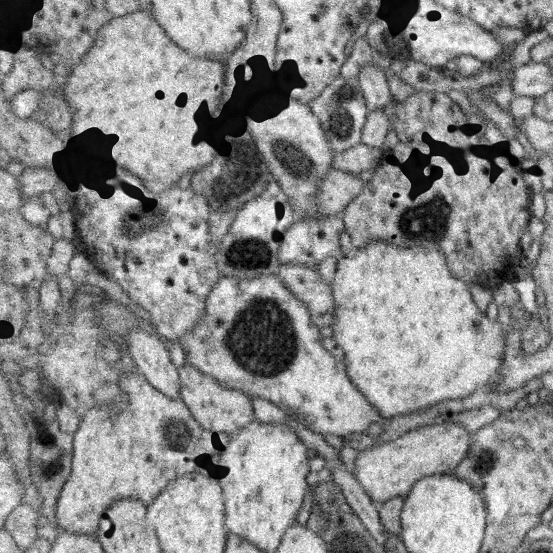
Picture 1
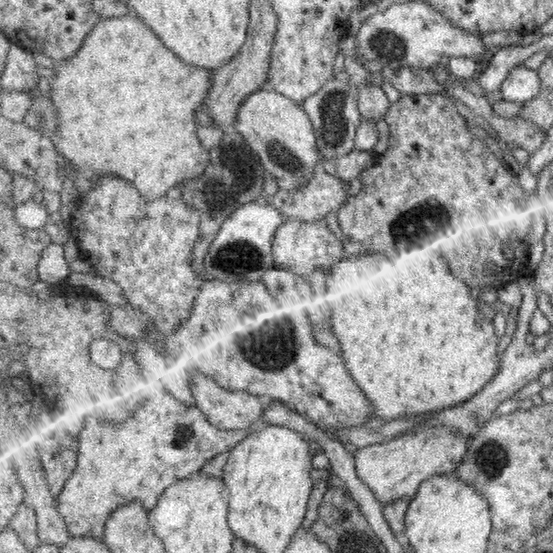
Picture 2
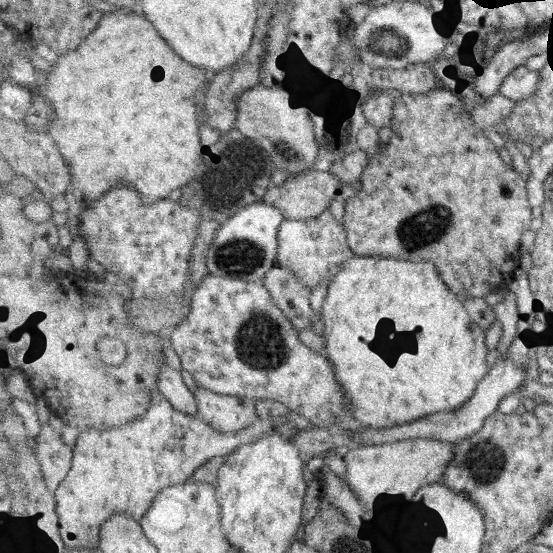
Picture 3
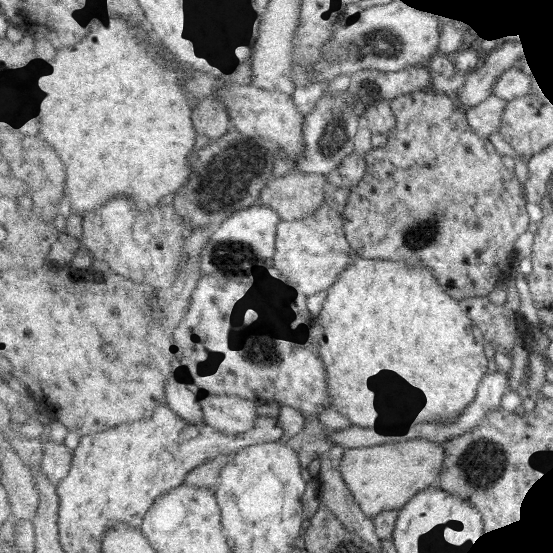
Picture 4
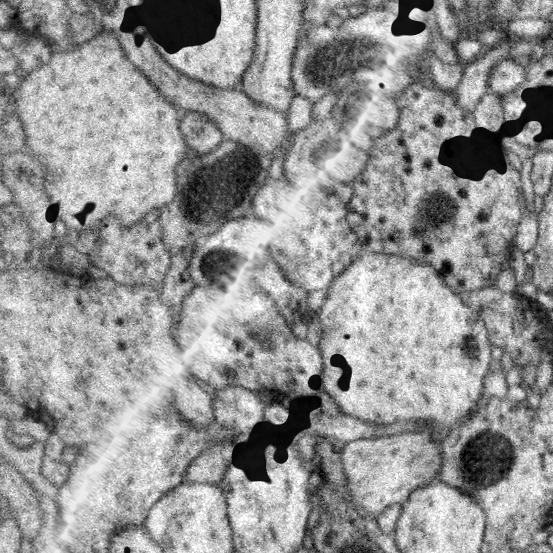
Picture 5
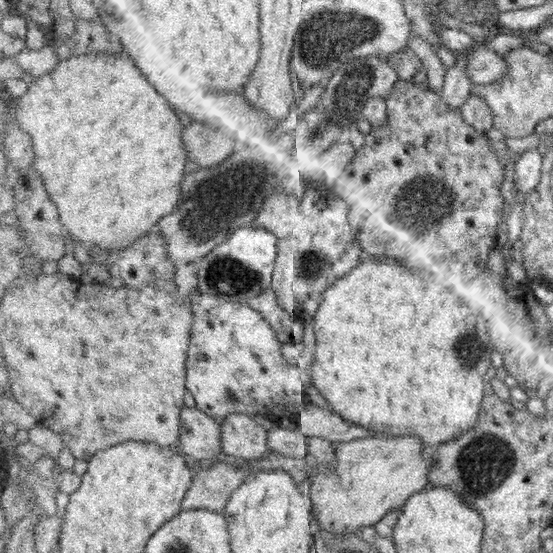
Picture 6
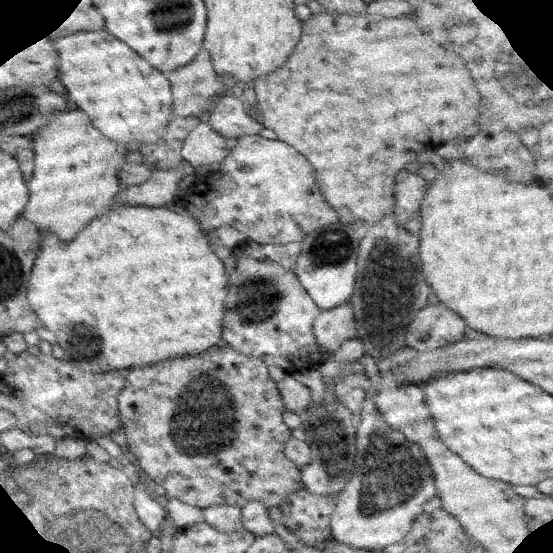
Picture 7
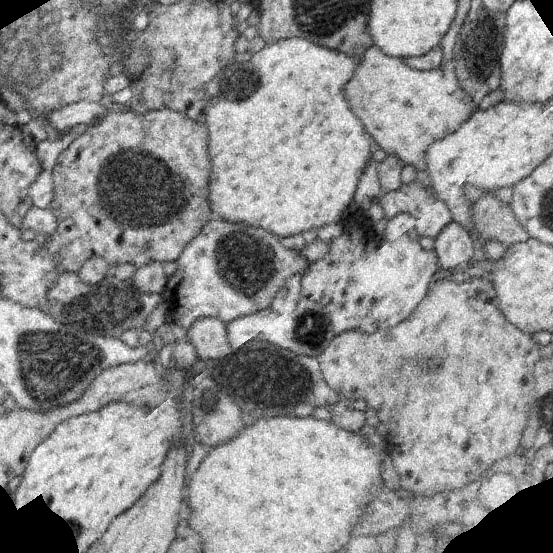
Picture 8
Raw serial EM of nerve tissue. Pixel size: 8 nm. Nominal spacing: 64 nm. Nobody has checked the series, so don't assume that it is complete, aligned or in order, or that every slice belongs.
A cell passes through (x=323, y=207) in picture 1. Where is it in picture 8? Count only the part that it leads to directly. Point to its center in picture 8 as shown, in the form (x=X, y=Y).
(x=208, y=336)

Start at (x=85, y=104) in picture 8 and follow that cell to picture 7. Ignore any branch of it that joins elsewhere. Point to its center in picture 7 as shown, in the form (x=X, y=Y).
(x=151, y=515)

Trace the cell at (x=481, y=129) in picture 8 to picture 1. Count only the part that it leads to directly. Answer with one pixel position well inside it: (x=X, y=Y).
(x=264, y=472)

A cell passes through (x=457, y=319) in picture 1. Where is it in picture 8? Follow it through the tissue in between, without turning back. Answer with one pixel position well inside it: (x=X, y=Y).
(x=287, y=148)

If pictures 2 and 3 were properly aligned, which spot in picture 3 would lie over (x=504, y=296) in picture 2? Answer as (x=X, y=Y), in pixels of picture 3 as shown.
(x=499, y=299)

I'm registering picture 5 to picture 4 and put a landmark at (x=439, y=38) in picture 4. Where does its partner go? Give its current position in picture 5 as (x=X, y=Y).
(x=443, y=30)

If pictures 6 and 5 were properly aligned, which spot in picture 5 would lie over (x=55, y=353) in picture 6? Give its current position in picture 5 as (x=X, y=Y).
(x=44, y=344)

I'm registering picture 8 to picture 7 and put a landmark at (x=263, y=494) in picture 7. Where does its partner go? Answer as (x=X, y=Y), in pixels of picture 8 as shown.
(x=53, y=233)

